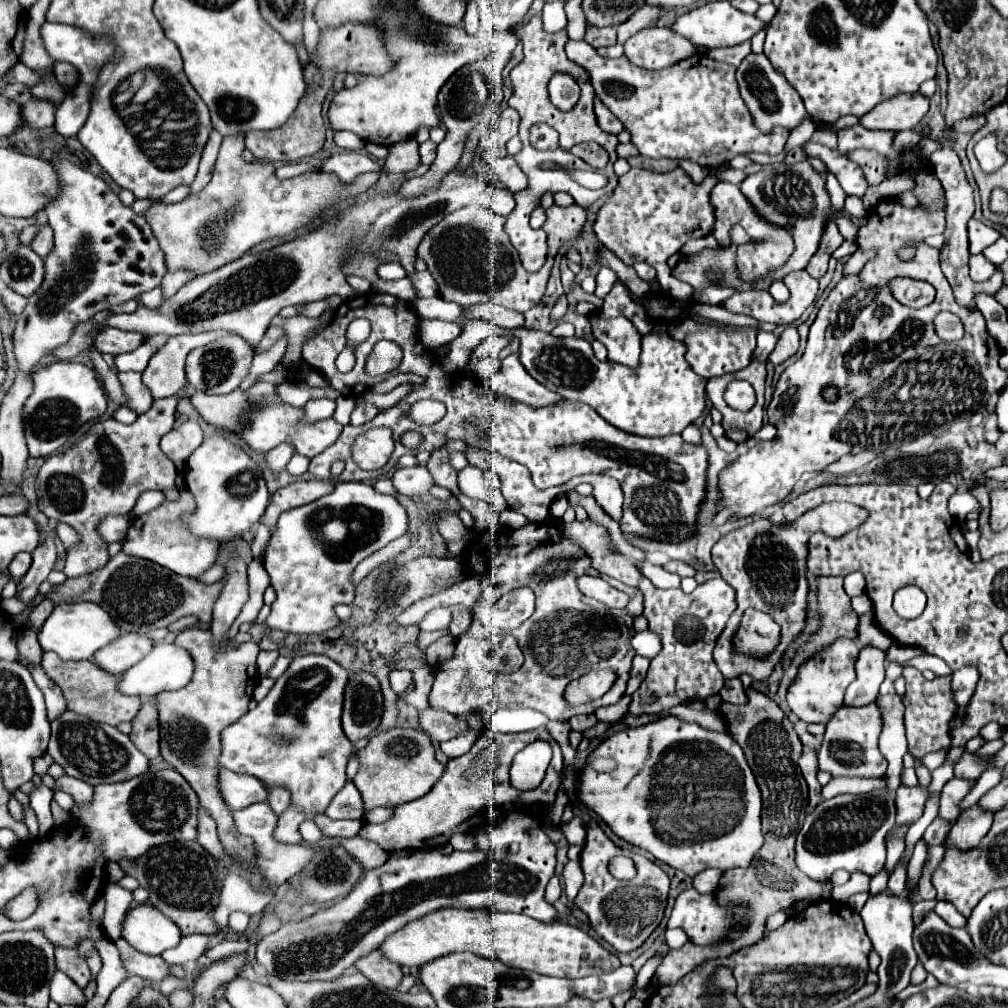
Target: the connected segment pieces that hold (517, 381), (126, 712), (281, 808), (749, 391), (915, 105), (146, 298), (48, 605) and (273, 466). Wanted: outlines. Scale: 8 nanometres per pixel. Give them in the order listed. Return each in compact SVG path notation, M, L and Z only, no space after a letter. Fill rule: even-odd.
M516 353L502 359L502 367L492 379L492 391L534 407L550 405L560 399L560 395L548 391L544 385L540 385L528 375L528 371L518 361Z
M44 653L42 655L42 667L48 673L50 679L62 689L68 709L80 715L86 715L98 723L108 723L108 725L118 725L122 721L132 721L134 715L140 709L140 697L128 697L116 691L116 681L118 675L110 675L96 667L92 661L62 661L54 653Z
M274 787L270 793L268 793L268 805L272 807L272 811L276 815L282 815L286 811L286 807L290 805L290 793L282 787Z
M734 379L730 381L728 389L726 389L726 403L732 407L732 409L738 409L738 411L748 411L752 405L754 405L754 389L750 383L746 381L740 381L740 379Z
M922 93L914 95L896 95L886 103L880 103L872 111L860 119L866 129L882 129L882 131L902 131L914 129L916 123L924 119L928 113L930 101Z
M156 287L156 289L148 291L148 293L142 293L140 299L142 299L142 305L148 307L148 309L158 309L164 303L164 295L162 295L160 287Z
M44 599L38 607L34 607L32 609L32 613L30 613L30 617L26 619L26 623L32 623L36 629L40 629L42 627L42 623L46 621L46 617L50 615L50 611L54 609L54 603L50 601L50 599Z
M282 443L282 445L274 447L272 451L268 451L264 455L264 461L266 461L266 465L268 465L268 469L272 473L280 473L280 471L286 469L286 465L288 465L292 455L294 455L294 449L288 443Z

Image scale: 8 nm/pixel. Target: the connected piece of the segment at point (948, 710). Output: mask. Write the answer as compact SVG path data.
M904 667L906 671L906 695L904 695L904 721L906 721L906 737L908 737L908 753L914 759L922 759L928 753L950 749L950 721L956 713L954 691L950 687L950 677L938 677L934 681L924 679L924 675L916 667Z

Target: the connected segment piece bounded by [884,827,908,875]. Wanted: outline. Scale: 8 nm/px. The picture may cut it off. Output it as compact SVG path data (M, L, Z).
M902 827L896 835L890 835L888 841L886 841L888 857L886 857L886 865L884 865L884 869L886 869L888 875L892 875L896 863L898 863L898 859L900 859L900 855L902 855L902 851L904 851L904 835L906 835L906 829L908 829L908 827Z

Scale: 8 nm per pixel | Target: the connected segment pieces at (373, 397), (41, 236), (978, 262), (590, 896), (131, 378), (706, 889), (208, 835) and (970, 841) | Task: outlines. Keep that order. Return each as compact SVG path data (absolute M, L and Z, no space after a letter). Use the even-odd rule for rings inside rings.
M398 385L394 391L390 391L390 393L376 393L376 391L368 391L368 393L364 393L360 399L364 401L364 403L374 403L374 407L378 407L380 411L384 411L384 409L390 409L392 405L396 405L406 393L410 393L414 387L412 385Z
M40 211L40 213L36 215L36 221L38 221L40 229L38 229L36 237L32 239L32 245L30 245L30 247L32 247L40 257L46 257L48 251L52 249L52 229L50 229L48 223L46 223L46 213L44 213L44 211Z
M982 255L970 257L970 277L974 281L986 281L994 275L994 271L996 271L996 267L990 261L986 261Z
M594 821L586 825L586 833L586 842L580 854L584 883L576 897L576 905L588 915L590 925L608 945L612 945L618 953L630 953L638 949L652 935L652 931L660 925L664 909L666 909L670 879L650 859L616 846ZM620 855L626 855L634 861L636 865L634 879L620 881L614 875L610 875L607 868L609 861Z
M128 371L128 373L118 373L118 379L126 391L126 407L134 409L136 413L144 413L152 405L152 395L150 391L142 385L140 373Z
M704 869L694 877L694 887L700 893L714 893L718 889L718 881L720 881L722 873L724 871L720 871L720 869Z
M198 807L198 837L196 841L210 853L218 859L218 855L222 855L222 843L218 839L218 833L216 833L216 823L214 819L206 813L204 807Z
M974 803L972 807L964 809L958 815L956 825L950 831L950 843L960 849L966 849L966 845L968 849L976 847L978 839L982 839L988 833L990 825L992 825L992 811L982 809L978 803Z

